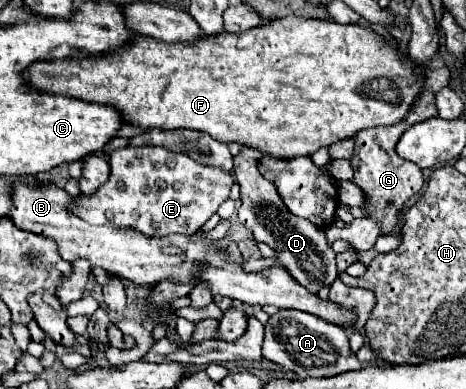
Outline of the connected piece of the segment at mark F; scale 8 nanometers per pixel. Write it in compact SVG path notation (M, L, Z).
M301 16L273 20L243 34L203 36L193 44L167 44L149 36L137 36L131 46L103 58L35 62L25 72L25 78L43 92L115 106L125 122L133 126L191 128L207 132L219 142L237 142L275 158L309 156L323 146L353 138L365 128L397 124L407 116L423 90L423 68L399 52L383 34L359 24L307 20Z

